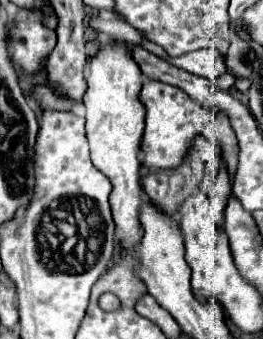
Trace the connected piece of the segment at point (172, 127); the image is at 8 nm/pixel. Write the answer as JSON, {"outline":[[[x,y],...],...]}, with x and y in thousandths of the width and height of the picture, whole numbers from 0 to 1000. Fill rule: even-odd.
{"outline":[[[555,233],[532,268],[532,298],[555,316],[555,381],[540,410],[540,487],[578,510],[601,499],[677,499],[730,440],[738,404],[768,398],[791,363],[829,339],[829,322],[753,310],[692,263],[616,239]]]}

